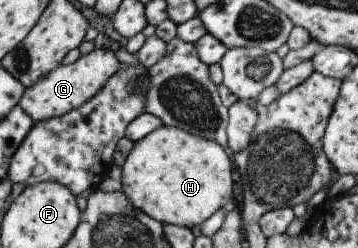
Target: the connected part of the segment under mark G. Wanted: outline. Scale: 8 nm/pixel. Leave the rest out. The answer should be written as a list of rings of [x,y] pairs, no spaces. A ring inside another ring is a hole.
[[[93,49],[89,54],[79,56],[71,64],[59,64],[57,68],[47,72],[43,78],[39,78],[33,86],[25,88],[19,98],[18,106],[31,118],[32,122],[63,116],[63,114],[79,108],[93,94],[97,94],[99,88],[117,72],[119,64],[114,52]]]

